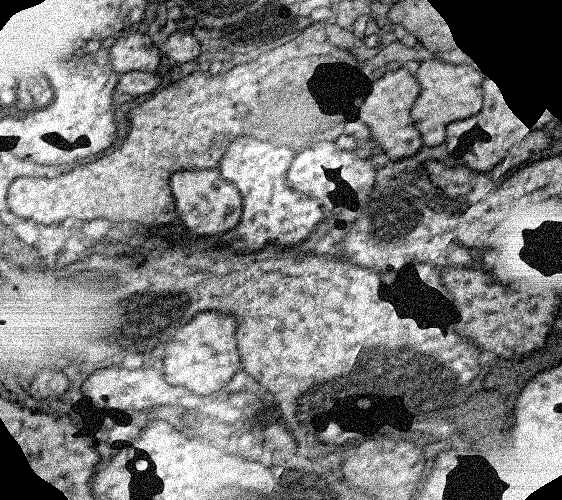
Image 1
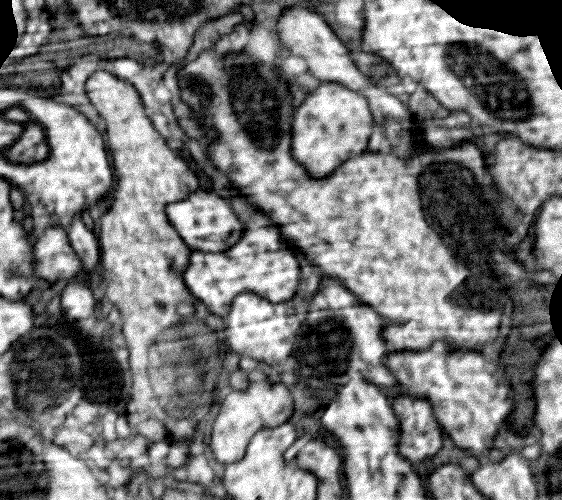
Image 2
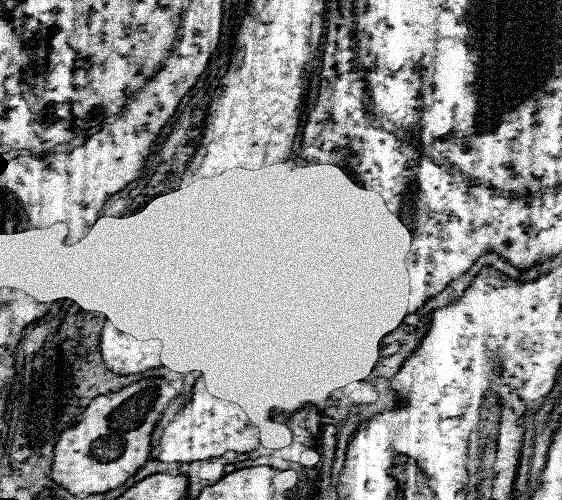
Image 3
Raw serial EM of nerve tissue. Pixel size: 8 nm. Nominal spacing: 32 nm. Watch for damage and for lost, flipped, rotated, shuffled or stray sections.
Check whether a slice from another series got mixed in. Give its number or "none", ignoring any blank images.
3

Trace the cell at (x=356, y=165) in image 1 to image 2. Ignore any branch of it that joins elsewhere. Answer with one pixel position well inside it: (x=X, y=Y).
(x=268, y=332)

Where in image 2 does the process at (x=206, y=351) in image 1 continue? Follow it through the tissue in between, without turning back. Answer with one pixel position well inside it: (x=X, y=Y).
(x=333, y=126)

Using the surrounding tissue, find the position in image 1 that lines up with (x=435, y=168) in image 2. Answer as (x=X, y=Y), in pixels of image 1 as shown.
(x=304, y=419)

